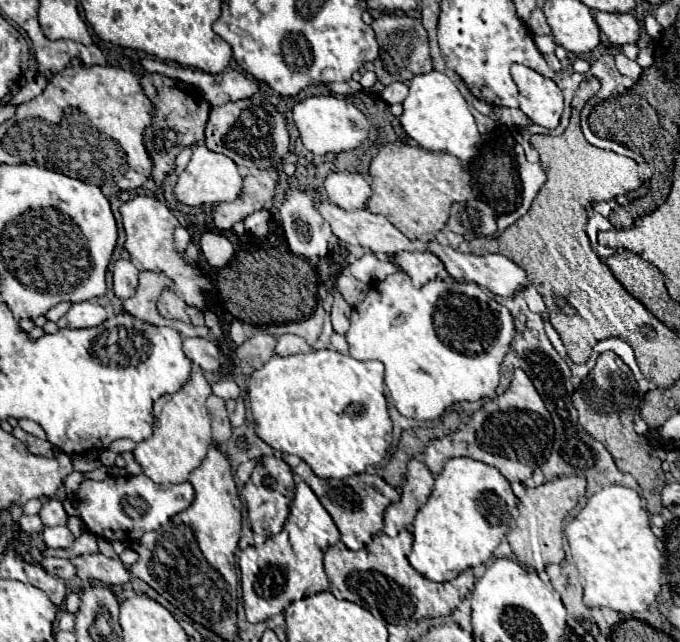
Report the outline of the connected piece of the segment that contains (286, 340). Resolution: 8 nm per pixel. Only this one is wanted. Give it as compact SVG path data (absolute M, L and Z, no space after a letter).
M281 335L275 345L275 355L281 355L281 357L295 355L295 353L307 353L307 351L309 351L309 345L297 335Z

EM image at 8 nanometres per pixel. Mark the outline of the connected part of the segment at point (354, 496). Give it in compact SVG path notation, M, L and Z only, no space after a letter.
M301 461L293 471L295 471L295 473L313 489L313 493L319 497L321 505L327 509L327 513L333 517L337 529L341 531L341 541L343 541L349 549L353 549L353 551L363 549L377 533L383 531L383 513L385 513L385 507L387 507L389 503L393 503L393 499L389 501L389 499L385 499L385 497L381 495L381 501L379 501L379 499L373 501L371 497L367 497L367 491L357 493L357 491L355 491L353 487L349 487L349 485L335 485L333 481L319 479L319 477L313 475L311 467L309 467L307 463L303 463L303 461Z

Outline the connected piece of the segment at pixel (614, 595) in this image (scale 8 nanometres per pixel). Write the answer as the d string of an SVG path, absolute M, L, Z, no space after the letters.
M609 485L589 497L575 521L565 527L573 561L583 585L583 603L587 607L609 607L623 615L649 609L661 591L661 553L655 547L649 513L635 489Z

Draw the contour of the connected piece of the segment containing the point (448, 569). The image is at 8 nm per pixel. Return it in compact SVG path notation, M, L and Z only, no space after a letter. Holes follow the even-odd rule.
M467 457L449 459L445 469L437 475L427 503L415 517L409 563L417 573L435 583L451 581L461 571L487 563L507 535L515 507L517 497L509 481L495 467ZM479 503L485 503L485 515Z

